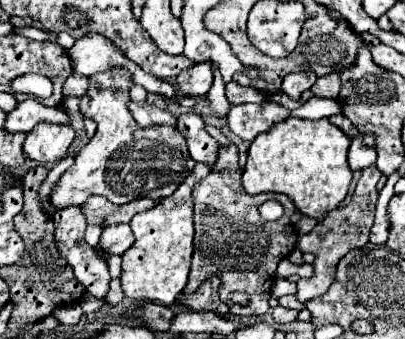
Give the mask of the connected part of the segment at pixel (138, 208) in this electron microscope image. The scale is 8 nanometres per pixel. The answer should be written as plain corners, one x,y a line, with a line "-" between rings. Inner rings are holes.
89,196
89,200
81,206
87,224
99,224
99,226
109,226
109,224
119,224
119,222
129,222
135,214
149,210
155,206
155,200
151,198
139,198
127,204
111,204
103,196

